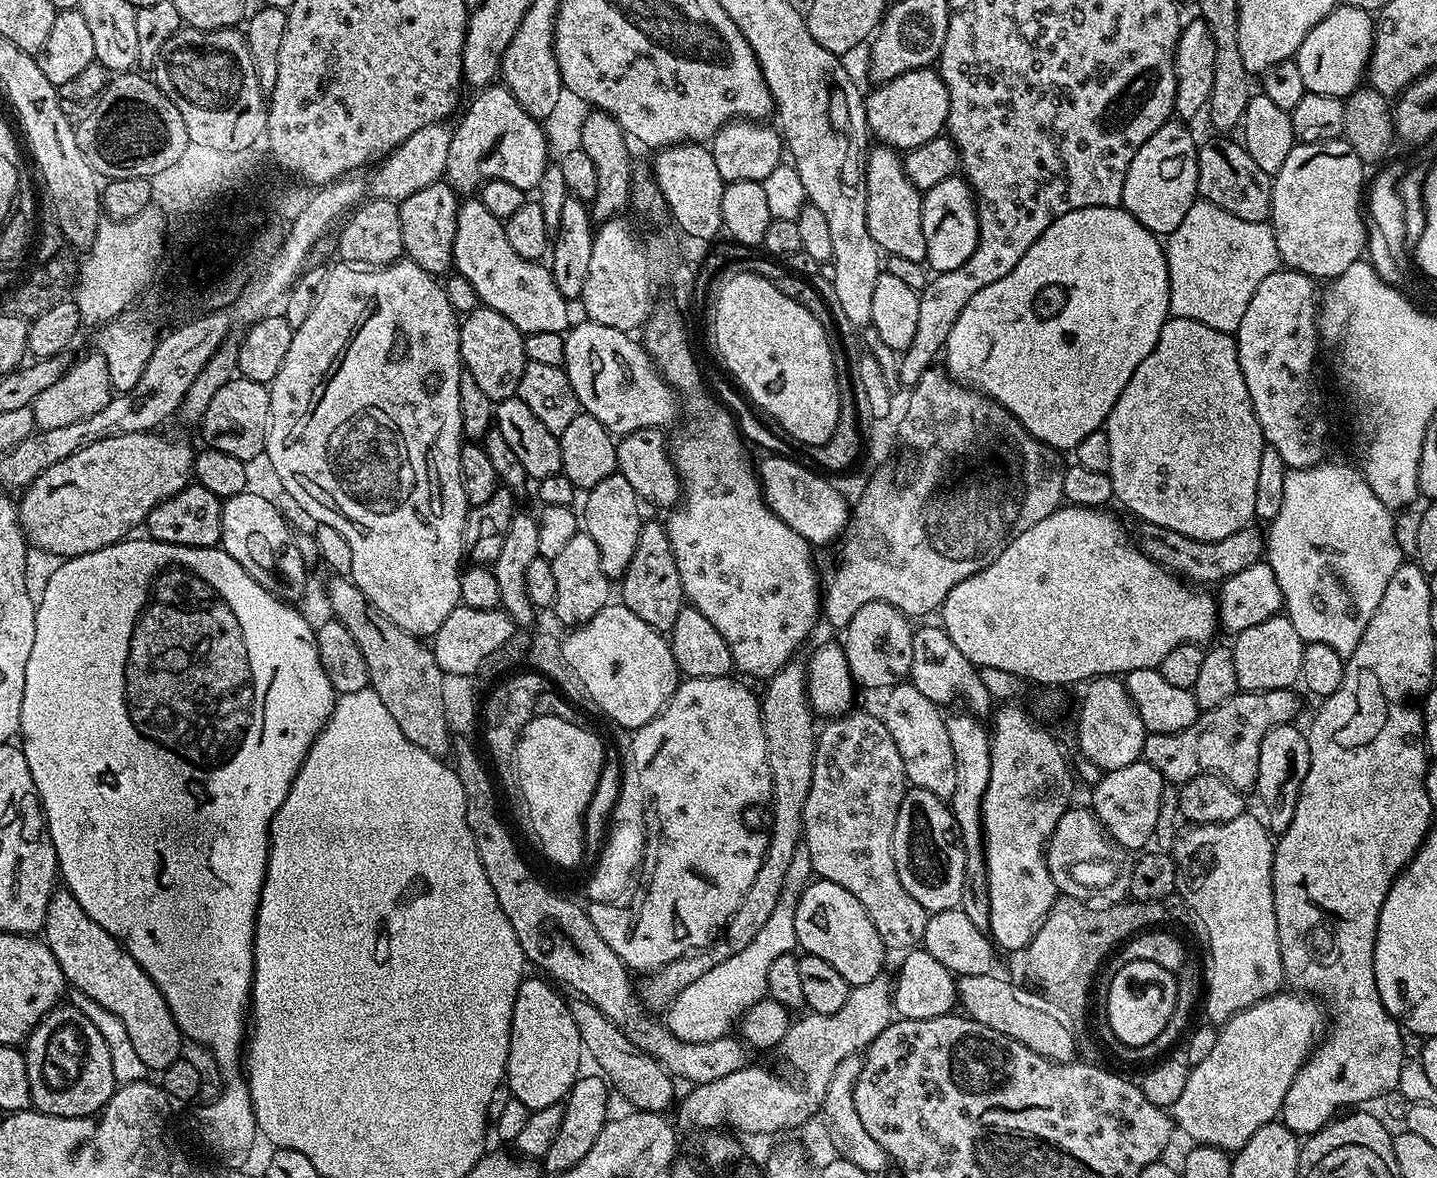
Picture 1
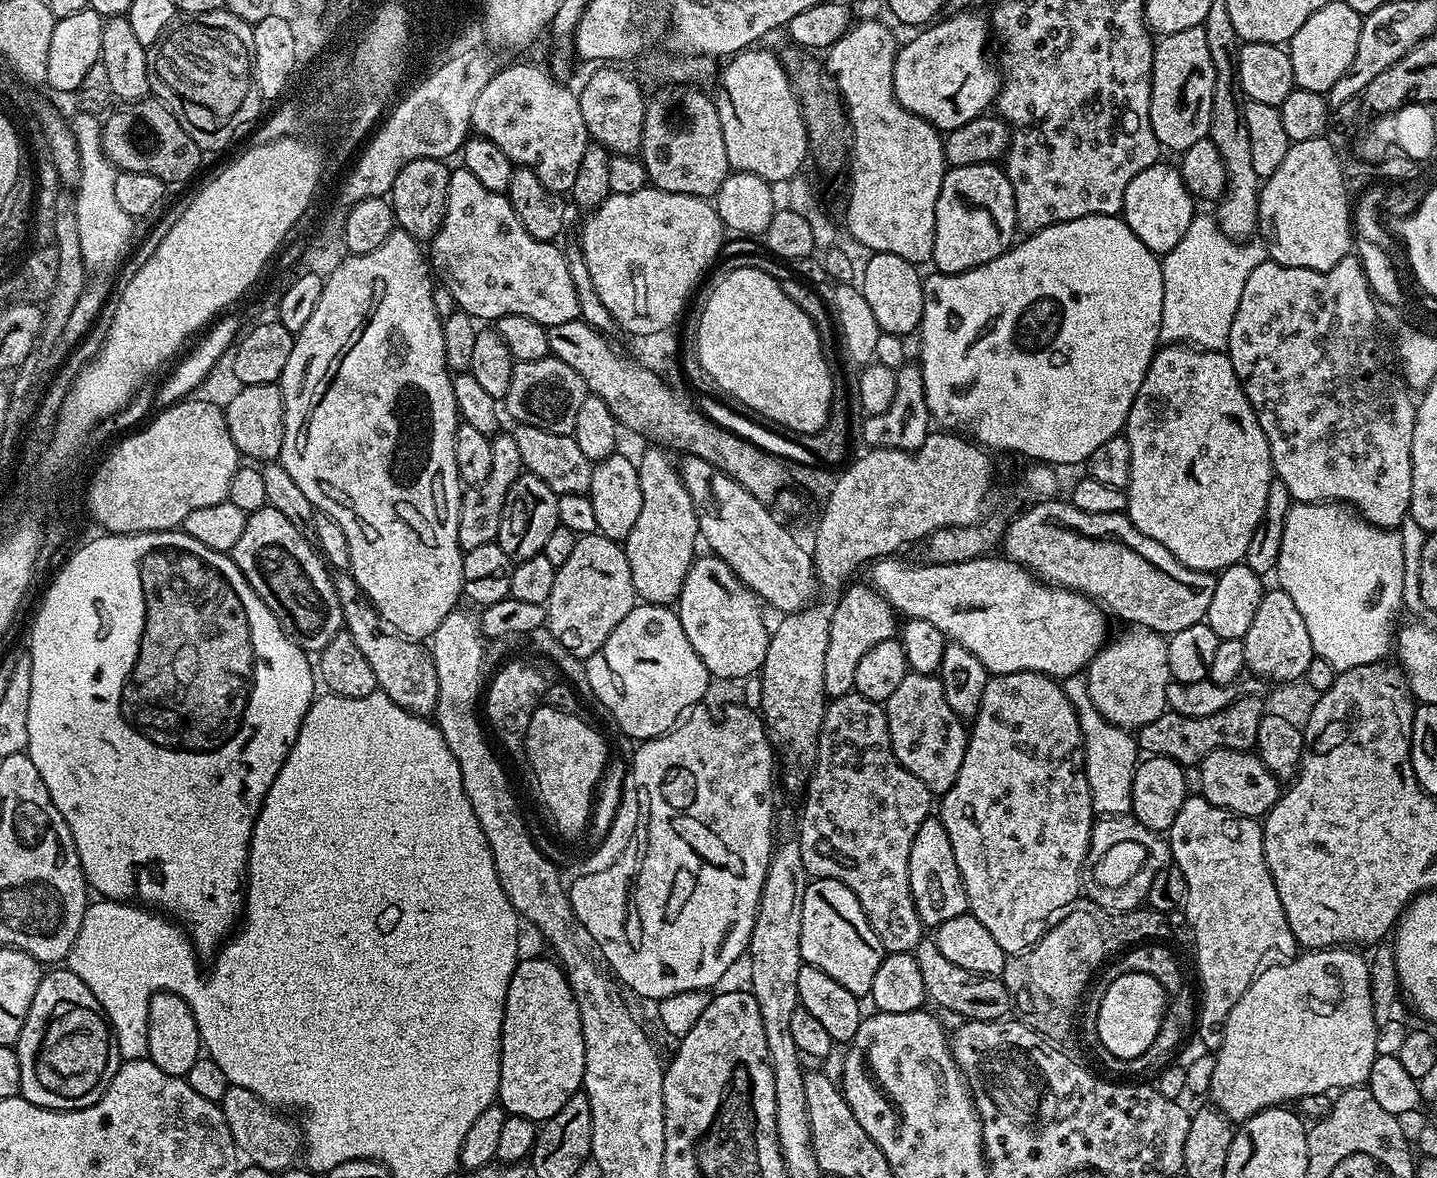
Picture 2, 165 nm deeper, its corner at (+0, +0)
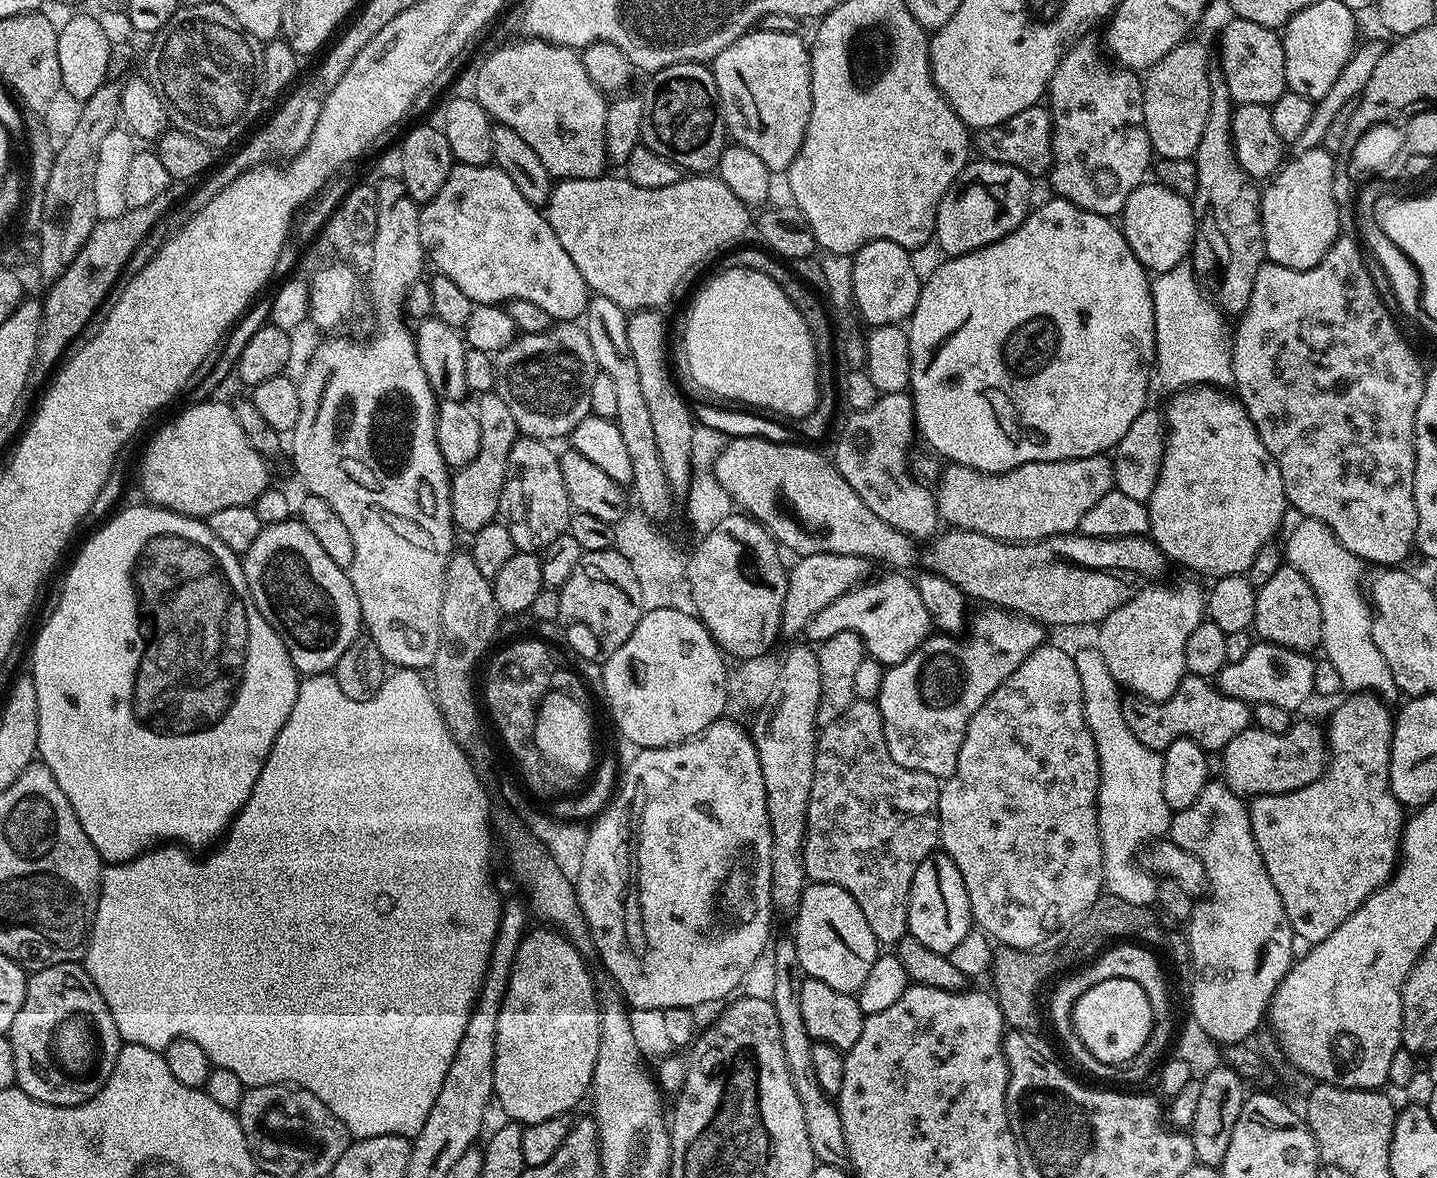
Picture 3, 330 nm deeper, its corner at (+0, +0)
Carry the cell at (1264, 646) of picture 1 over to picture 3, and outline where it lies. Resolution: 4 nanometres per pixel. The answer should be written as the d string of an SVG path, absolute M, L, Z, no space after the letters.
M1287 566L1279 568L1274 578L1270 578L1270 582L1266 582L1266 586L1257 591L1252 628L1255 635L1266 644L1277 644L1305 654L1311 653L1311 648L1319 649L1322 638L1322 610L1310 582L1306 582L1306 578L1298 574L1298 570Z

